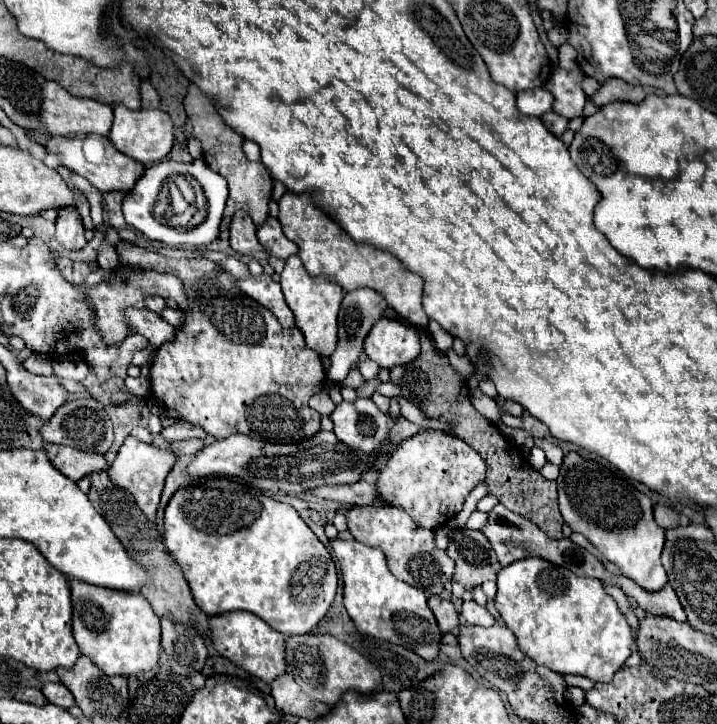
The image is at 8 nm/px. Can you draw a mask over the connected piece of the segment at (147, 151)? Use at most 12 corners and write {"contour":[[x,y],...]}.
{"contour":[[113,106],[113,146],[141,164],[169,156],[163,110]]}

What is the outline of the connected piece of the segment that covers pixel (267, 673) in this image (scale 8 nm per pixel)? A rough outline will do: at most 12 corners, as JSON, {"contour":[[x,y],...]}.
{"contour":[[251,612],[209,616],[213,648],[271,682],[285,636]]}

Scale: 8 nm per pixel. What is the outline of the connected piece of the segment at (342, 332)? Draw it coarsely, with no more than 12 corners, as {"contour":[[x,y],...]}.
{"contour":[[377,290],[345,294],[339,346],[327,378],[345,380],[387,300]]}

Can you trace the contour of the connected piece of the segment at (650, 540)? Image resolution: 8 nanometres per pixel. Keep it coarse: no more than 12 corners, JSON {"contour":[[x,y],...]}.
{"contour":[[569,452],[559,510],[641,588],[667,584],[665,530],[619,470]]}

